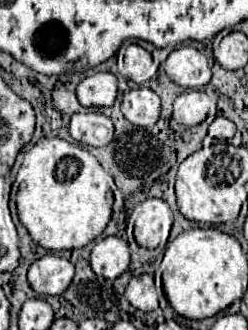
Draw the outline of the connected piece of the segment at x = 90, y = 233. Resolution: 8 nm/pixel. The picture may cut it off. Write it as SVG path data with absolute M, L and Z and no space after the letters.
M40 139L24 155L16 181L18 181L16 205L20 223L28 229L30 237L44 249L50 249L50 251L80 249L104 233L110 221L112 203L114 203L112 189L110 189L110 173L104 171L98 159L92 157L80 145L68 143L64 139Z

